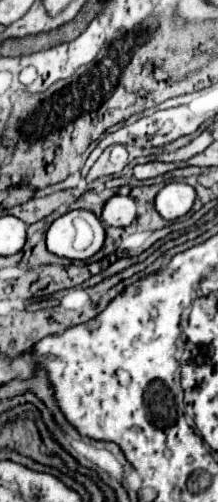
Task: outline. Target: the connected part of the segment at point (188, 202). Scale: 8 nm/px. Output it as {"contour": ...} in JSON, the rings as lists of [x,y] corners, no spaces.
{"contour":[[[168,183],[158,191],[154,199],[154,207],[166,221],[174,221],[192,209],[194,199],[196,199],[196,191],[190,185]]]}

